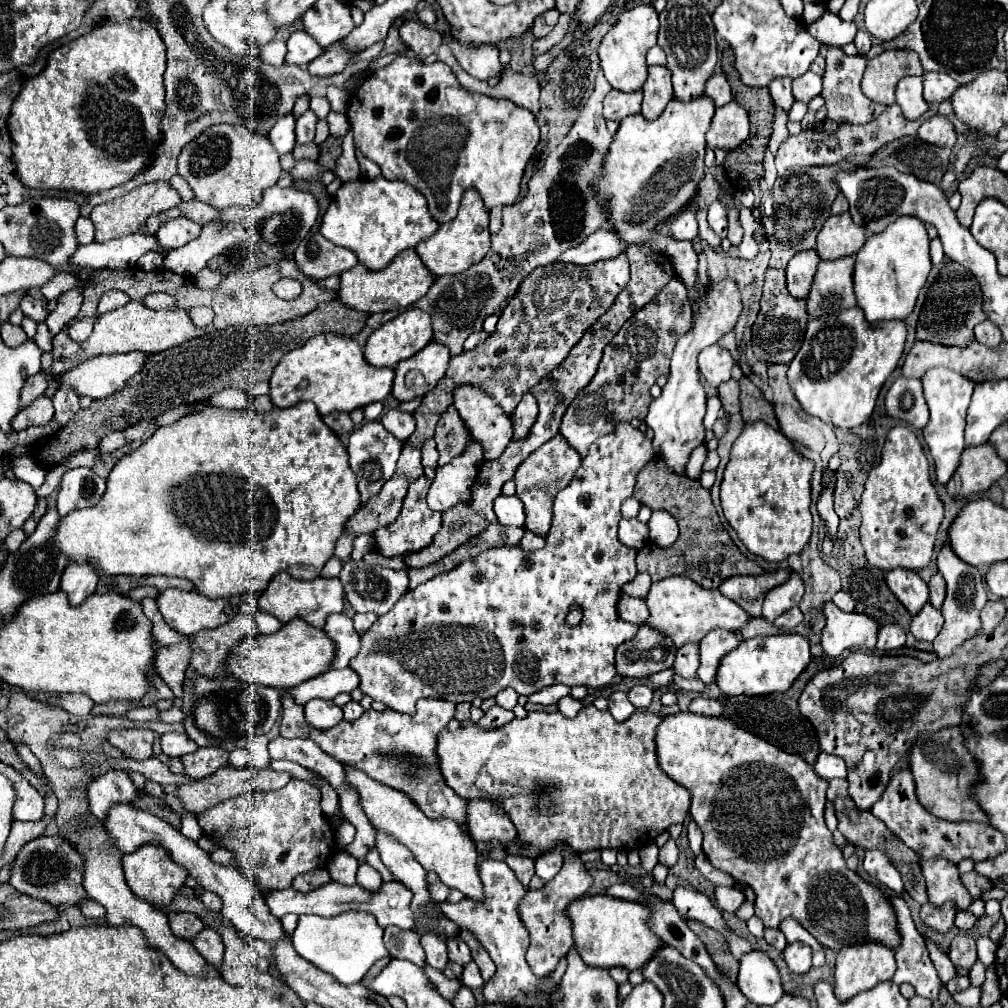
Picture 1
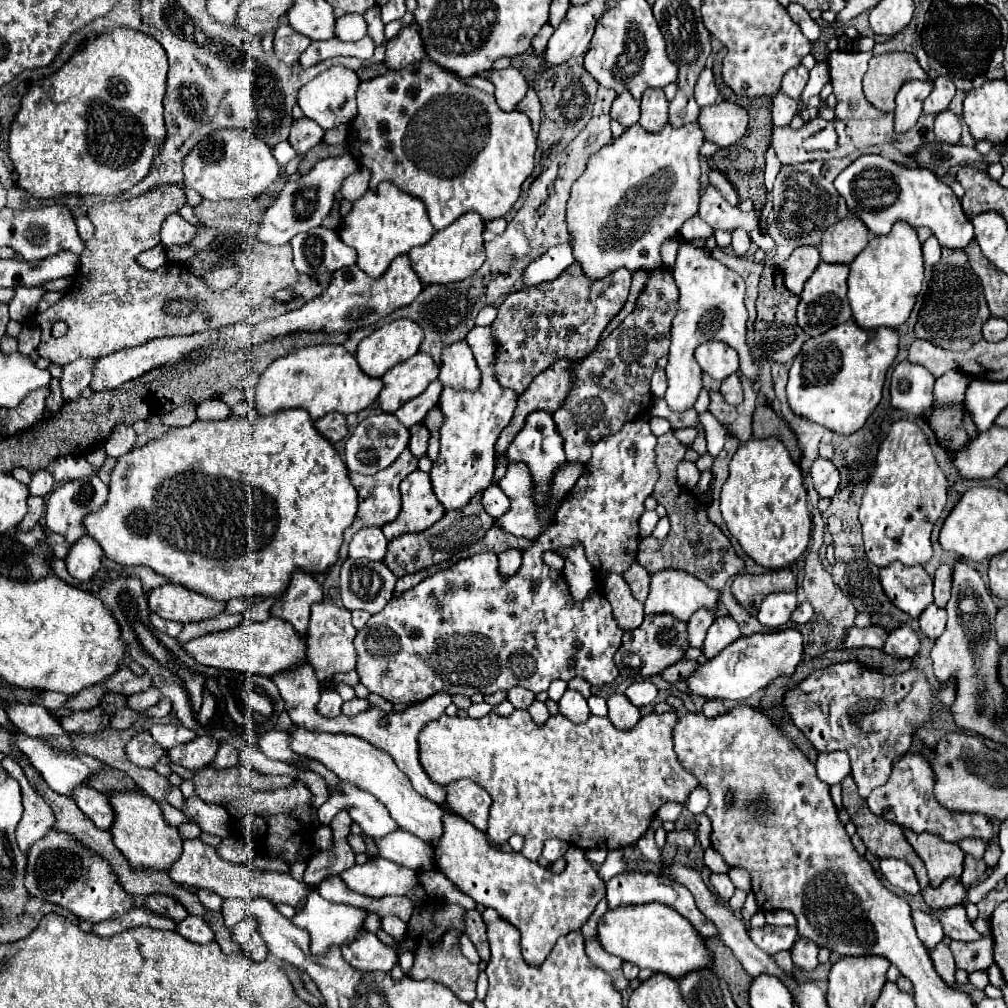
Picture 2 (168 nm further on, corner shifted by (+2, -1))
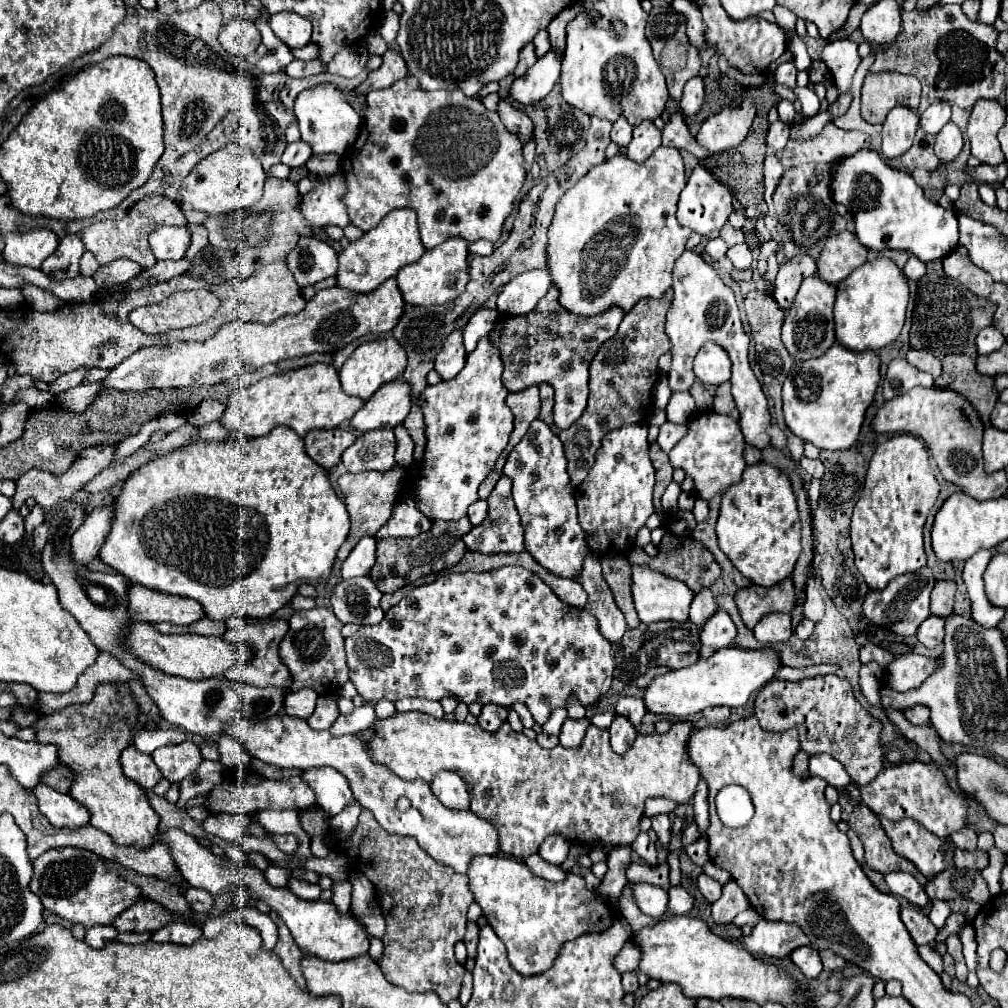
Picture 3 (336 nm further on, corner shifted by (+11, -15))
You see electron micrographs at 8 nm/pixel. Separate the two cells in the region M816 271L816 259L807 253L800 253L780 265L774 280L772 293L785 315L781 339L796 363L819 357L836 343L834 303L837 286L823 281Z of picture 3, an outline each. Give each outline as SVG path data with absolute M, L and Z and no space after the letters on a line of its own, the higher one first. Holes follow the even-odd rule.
M800 253L788 259L779 267L779 273L774 280L773 296L782 310L788 310L799 292L805 278L816 275L817 263L807 253Z
M818 275L805 278L792 307L784 310L781 339L796 363L823 355L836 343L834 331L834 303L837 286L823 281Z

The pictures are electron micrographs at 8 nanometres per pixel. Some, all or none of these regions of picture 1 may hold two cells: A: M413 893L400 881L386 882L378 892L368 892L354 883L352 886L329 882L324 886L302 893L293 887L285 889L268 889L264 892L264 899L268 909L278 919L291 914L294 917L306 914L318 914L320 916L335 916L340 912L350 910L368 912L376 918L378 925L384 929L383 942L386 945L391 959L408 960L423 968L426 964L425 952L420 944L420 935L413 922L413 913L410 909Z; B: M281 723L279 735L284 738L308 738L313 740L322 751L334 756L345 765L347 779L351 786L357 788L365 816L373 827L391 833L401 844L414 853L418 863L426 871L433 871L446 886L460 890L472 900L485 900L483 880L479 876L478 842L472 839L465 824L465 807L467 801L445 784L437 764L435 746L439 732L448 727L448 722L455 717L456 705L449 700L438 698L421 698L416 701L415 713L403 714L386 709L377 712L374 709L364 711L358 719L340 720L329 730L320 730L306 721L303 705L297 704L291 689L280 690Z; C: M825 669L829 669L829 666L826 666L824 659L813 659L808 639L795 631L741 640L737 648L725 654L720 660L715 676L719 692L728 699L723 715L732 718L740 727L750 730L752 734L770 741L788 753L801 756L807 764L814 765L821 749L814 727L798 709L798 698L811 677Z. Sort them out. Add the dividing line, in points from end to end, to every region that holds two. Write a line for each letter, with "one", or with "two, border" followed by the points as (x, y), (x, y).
A: two, border (414, 928), (403, 929), (396, 925), (388, 925), (384, 929)
B: two, border (345, 765), (357, 767), (374, 779), (403, 791), (428, 816), (450, 817), (466, 829)
C: two, border (812, 658), (784, 691), (761, 695), (740, 694), (727, 697)

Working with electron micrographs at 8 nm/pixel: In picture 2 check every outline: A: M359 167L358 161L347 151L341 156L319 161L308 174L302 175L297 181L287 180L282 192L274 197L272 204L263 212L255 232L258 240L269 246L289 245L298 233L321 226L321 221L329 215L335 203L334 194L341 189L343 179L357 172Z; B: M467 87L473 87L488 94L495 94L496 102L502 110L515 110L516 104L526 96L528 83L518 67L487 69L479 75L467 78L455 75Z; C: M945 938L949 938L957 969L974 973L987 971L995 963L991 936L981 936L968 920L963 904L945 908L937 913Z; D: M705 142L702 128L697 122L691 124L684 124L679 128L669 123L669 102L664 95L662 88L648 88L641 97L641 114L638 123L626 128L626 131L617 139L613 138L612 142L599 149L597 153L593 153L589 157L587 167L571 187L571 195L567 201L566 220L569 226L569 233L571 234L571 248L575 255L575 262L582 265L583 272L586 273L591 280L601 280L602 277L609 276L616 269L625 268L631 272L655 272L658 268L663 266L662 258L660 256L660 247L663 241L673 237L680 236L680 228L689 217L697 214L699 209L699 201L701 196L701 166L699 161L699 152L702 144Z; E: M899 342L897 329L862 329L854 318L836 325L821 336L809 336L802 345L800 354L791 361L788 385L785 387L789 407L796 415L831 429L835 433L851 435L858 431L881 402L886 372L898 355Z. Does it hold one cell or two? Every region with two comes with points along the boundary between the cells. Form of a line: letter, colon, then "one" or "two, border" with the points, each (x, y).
A: one
B: two, border (479, 75), (484, 76), (490, 81), (495, 93)
C: two, border (981, 937), (968, 941), (951, 940)
D: two, border (638, 122), (646, 131), (651, 132), (659, 130), (668, 122)
E: one

